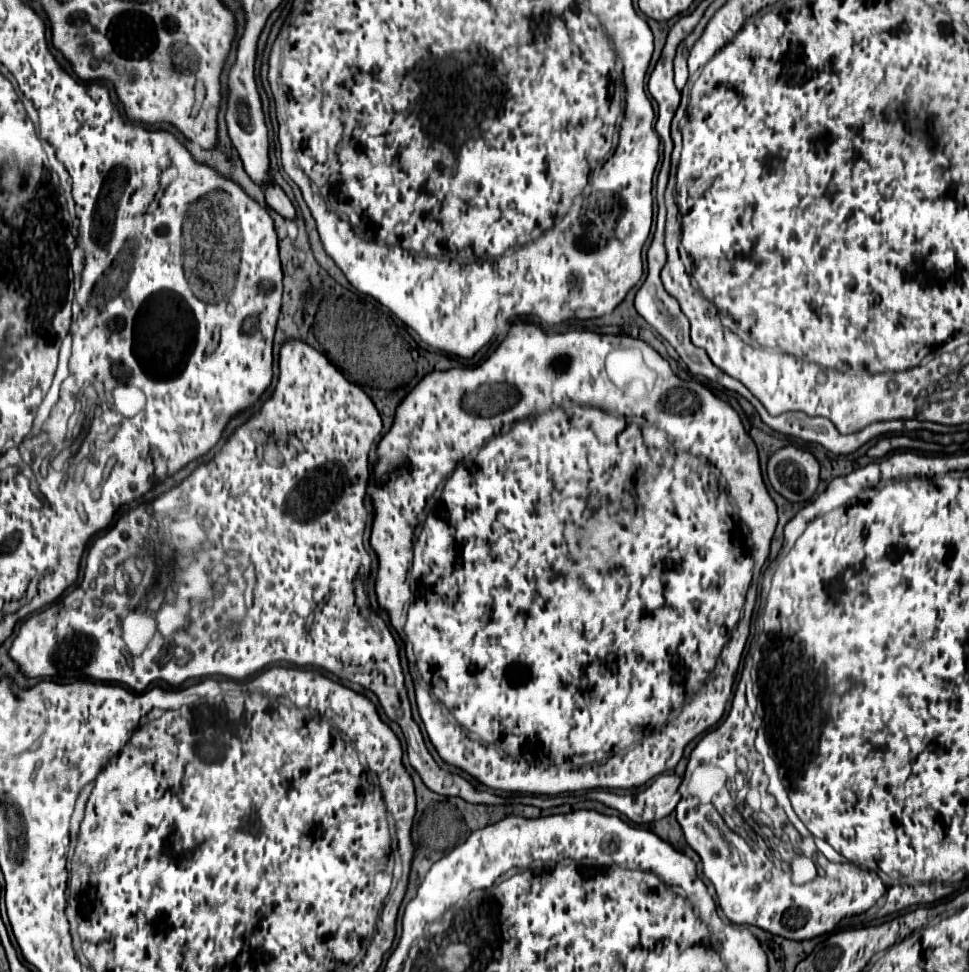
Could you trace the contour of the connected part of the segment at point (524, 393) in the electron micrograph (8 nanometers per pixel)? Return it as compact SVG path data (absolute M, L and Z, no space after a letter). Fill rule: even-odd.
M518 322L518 323L513 323L513 324L512 324L512 325L511 325L511 327L510 327L510 331L508 331L508 337L506 337L506 339L504 339L504 341L502 341L502 343L500 343L500 347L498 347L498 349L496 349L496 351L494 351L494 353L492 353L492 355L490 355L490 357L488 357L488 359L486 359L486 361L484 361L484 363L482 363L482 365L478 365L478 366L476 366L476 367L460 367L460 368L452 368L452 369L448 369L448 371L432 371L432 373L428 373L428 375L426 375L426 377L424 377L424 379L422 379L422 381L420 381L420 383L418 383L418 385L416 385L416 387L414 387L414 389L412 389L412 391L410 391L410 393L408 393L408 395L406 395L406 397L404 397L404 401L402 401L402 403L400 403L400 405L398 405L398 409L396 409L396 417L394 417L394 425L392 425L392 429L390 429L390 431L388 431L388 433L386 433L386 435L384 435L384 437L382 437L382 441L380 441L380 445L378 445L378 455L380 455L380 459L378 459L378 465L376 465L376 469L374 469L374 473L376 473L376 489L374 489L374 493L372 493L372 501L374 501L374 509L376 509L376 515L374 515L374 523L372 523L372 543L370 543L370 545L372 545L372 549L374 549L374 551L376 551L376 555L378 555L378 579L376 579L376 595L378 595L378 603L382 603L382 607L384 607L384 609L386 609L386 611L388 611L388 615L389 615L389 620L390 620L390 624L392 624L392 627L393 627L393 628L394 628L394 629L396 629L396 631L397 631L397 632L398 632L398 633L399 633L399 635L400 635L400 636L401 636L401 637L402 637L402 638L404 638L404 637L405 637L405 652L406 652L406 657L407 657L407 659L408 659L408 662L409 662L409 665L410 665L410 667L412 667L412 668L411 668L411 675L412 675L412 678L413 678L413 680L414 680L414 681L413 681L413 683L414 683L414 687L416 687L416 692L415 692L415 695L416 695L416 701L418 701L418 711L420 711L420 717L422 717L422 723L424 723L424 727L426 727L426 733L428 733L428 737L430 737L430 741L432 741L432 745L434 745L434 749L436 749L436 751L438 751L438 755L440 755L440 757L442 757L442 759L444 759L444 761L446 761L446 763L450 763L450 765L454 765L454 767L460 767L460 769L464 769L464 771L466 771L466 773L470 773L470 775L472 775L472 777L476 777L476 779L478 779L478 781L480 781L480 783L484 783L484 785L486 785L486 787L490 787L490 789L502 789L502 791L518 791L518 793L540 793L540 795L560 795L560 793L572 793L572 791L586 791L586 789L630 789L630 787L640 787L640 785L644 785L644 783L646 783L646 781L648 781L648 779L652 779L652 777L656 777L656 775L660 775L660 773L662 773L662 771L668 771L668 769L674 769L674 767L676 767L676 763L678 763L678 761L680 761L680 757L682 757L682 753L684 753L684 747L686 747L686 745L688 745L688 743L690 743L690 741L692 741L692 739L694 739L694 737L698 737L698 735L700 735L700 733L702 733L702 731L706 731L706 729L708 729L708 727L712 727L712 725L714 725L714 723L716 723L716 721L718 721L718 719L720 719L720 717L722 717L722 713L724 713L724 709L726 709L726 701L728 701L728 697L730 697L730 695L732 695L732 683L734 683L734 675L736 675L736 669L738 669L738 668L739 668L739 665L740 665L740 660L741 660L741 656L742 656L742 653L743 653L743 650L744 650L744 647L745 647L745 645L746 645L746 642L747 642L747 640L748 640L748 637L749 637L749 634L750 634L750 625L751 625L751 620L752 620L752 616L753 616L753 614L752 614L752 613L753 613L753 611L754 611L754 608L755 608L755 605L756 605L756 600L757 600L757 596L758 596L758 588L759 588L759 579L760 579L760 576L761 576L761 574L762 574L762 571L761 571L761 569L762 569L762 566L763 566L763 565L764 565L764 564L765 564L765 562L766 562L766 561L767 561L767 559L768 559L768 557L769 557L769 553L770 553L770 544L771 544L771 541L772 541L772 533L774 533L774 527L776 527L776 521L778 521L778 515L776 515L776 505L774 505L774 501L772 501L772 497L770 497L770 493L768 493L768 489L766 489L766 485L764 485L764 481L762 481L762 473L760 473L760 463L758 463L758 451L756 451L756 445L754 445L754 441L752 441L752 439L750 439L750 435L748 435L748 433L746 433L746 431L744 431L744 427L742 427L742 423L740 423L740 417L738 417L738 413L736 413L736 411L734 411L734 409L732 409L732 407L730 407L730 405L726 405L726 403L724 403L724 401L720 401L720 399L718 399L718 397L716 397L716 395L714 395L714 393L712 393L712 391L710 391L710 389L706 389L706 387L704 387L704 385L700 385L700 383L698 383L698 381L682 381L682 379L678 379L678 377L676 377L676 375L674 375L674 373L672 373L672 369L670 369L670 365L668 365L668 361L666 361L666 359L662 359L662 357L660 357L660 355L658 355L658 353L656 353L656 351L654 351L654 349L652 349L652 347L650 347L650 345L648 345L648 343L644 343L644 341L640 341L640 339L634 339L634 337L628 337L628 335L598 335L598 333L595 333L595 332L592 332L592 331L566 331L566 333L546 333L546 331L544 331L544 330L543 330L543 329L540 329L540 327L539 327L539 326L538 326L538 325L535 325L535 324L532 324L532 323L525 323L525 322ZM630 415L638 415L638 417L642 417L642 419L644 419L644 423L646 423L646 425L650 425L650 427L658 427L658 429L634 429L634 425L630 425ZM518 421L522 421L522 445L518 445L518 449L514 449L514 453L502 453L502 461L498 461L498 457L496 457L496 455L494 455L494 453L490 453L490 457L486 457L486 461L478 461L478 455L476 455L476 457L474 457L474 459L470 459L470 457L472 457L472 455L474 455L474 453L478 453L478 451L480 451L480 453L486 453L486 451L490 451L490 449L492 449L492 445L498 445L498 441L502 441L502 437L506 437L506 433L510 433L510 425L518 425ZM690 453L692 453L692 455L702 455L702 457L706 457L706 461L708 461L708 463L710 463L710 465L714 465L714 467L716 467L716 469L718 469L718 471L720 471L720 475L722 475L722 477L724 477L724 481L726 481L726 491L724 491L724 489L720 489L720 487L718 487L718 481L716 481L716 477L718 477L718 473L714 473L714 471L712 471L712 467L710 467L710 465L704 465L704 463L698 463L698 457L690 457ZM438 485L442 485L442 489L438 489L438 497L434 497L434 513L432 513L432 515L430 515L430 513L426 513L426 521L422 521L422 531L418 531L418 529L420 529L420 523L418 523L418 513L424 513L424 507L426 507L426 501L428 501L428 499L430 499L430 497L432 497L432 495L434 495L434 491L436 491L436 487L438 487ZM744 577L748 577L748 585L750 585L750 586L749 586L749 589L748 589L748 591L747 591L747 593L744 593L744 591L742 591L742 583L744 583L744 581L746 581L746 579L744 579ZM484 611L486 611L486 617L488 617L488 615L490 615L490 621L486 621L486 625L484 625L484 621L482 621L482 625L480 625L480 613L482 613L482 617L484 617ZM732 613L738 613L738 619L740 619L740 621L739 621L739 623L738 623L738 619L736 619L736 621L734 621L734 623L732 623Z

